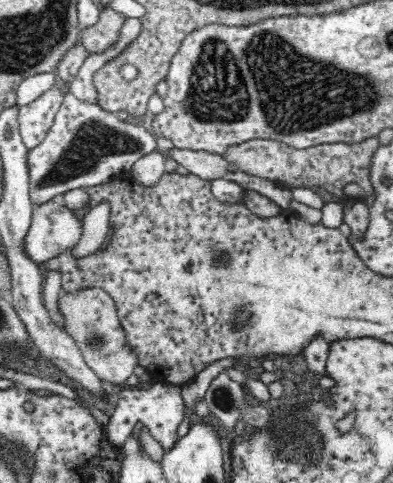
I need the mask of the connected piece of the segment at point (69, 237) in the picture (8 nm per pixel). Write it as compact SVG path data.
M50 200L34 206L31 228L26 236L25 248L30 258L40 264L72 251L85 234L84 222L79 220L74 211L69 210L59 200Z

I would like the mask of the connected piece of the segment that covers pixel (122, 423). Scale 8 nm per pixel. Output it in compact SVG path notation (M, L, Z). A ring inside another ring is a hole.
M158 380L157 383L139 388L123 388L109 423L104 426L105 439L114 450L123 450L128 436L138 422L146 425L156 440L168 450L179 438L177 429L184 420L184 398L182 387L166 380Z

